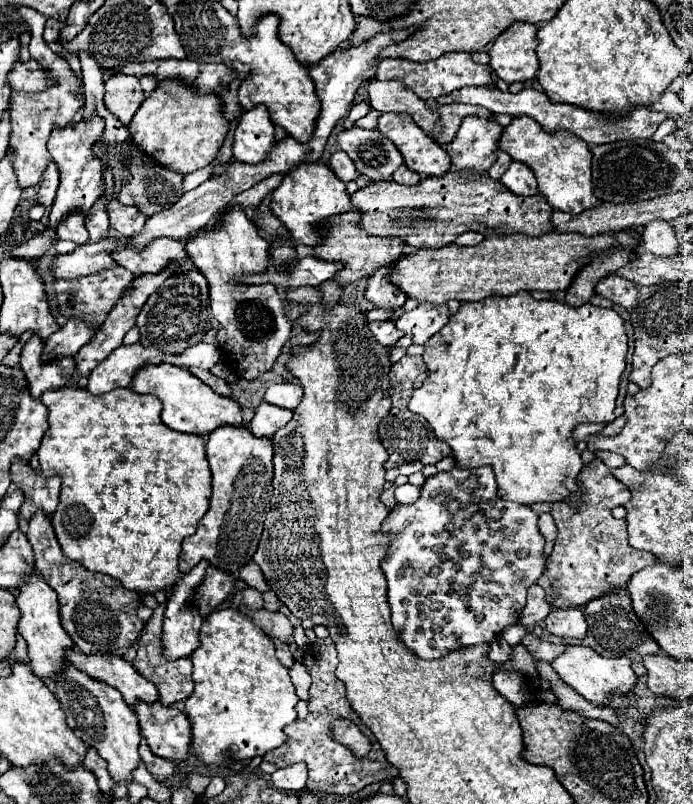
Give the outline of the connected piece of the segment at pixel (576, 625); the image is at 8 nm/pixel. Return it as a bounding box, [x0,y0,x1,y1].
[545,608,587,638]

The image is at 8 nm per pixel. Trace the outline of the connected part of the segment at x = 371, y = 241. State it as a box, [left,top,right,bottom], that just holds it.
[313,210,403,286]

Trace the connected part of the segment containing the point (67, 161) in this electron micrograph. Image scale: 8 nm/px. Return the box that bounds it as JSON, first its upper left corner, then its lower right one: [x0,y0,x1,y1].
[11,116,105,258]

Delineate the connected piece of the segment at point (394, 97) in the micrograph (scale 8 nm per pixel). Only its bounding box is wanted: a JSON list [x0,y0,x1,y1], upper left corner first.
[367,80,437,136]

